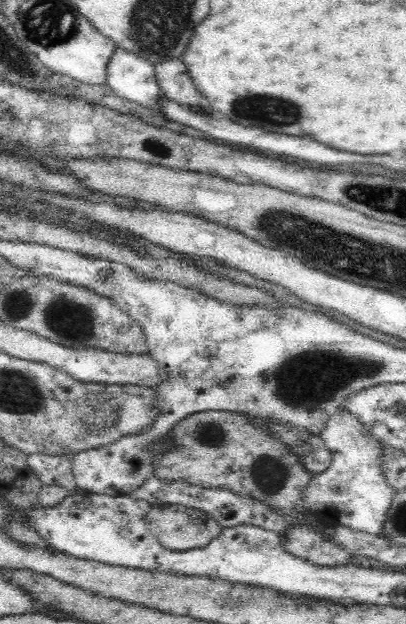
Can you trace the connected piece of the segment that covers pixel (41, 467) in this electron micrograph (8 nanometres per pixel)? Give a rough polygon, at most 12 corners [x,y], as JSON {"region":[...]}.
{"region":[[29,455],[29,469],[43,485],[77,493],[69,455]]}

